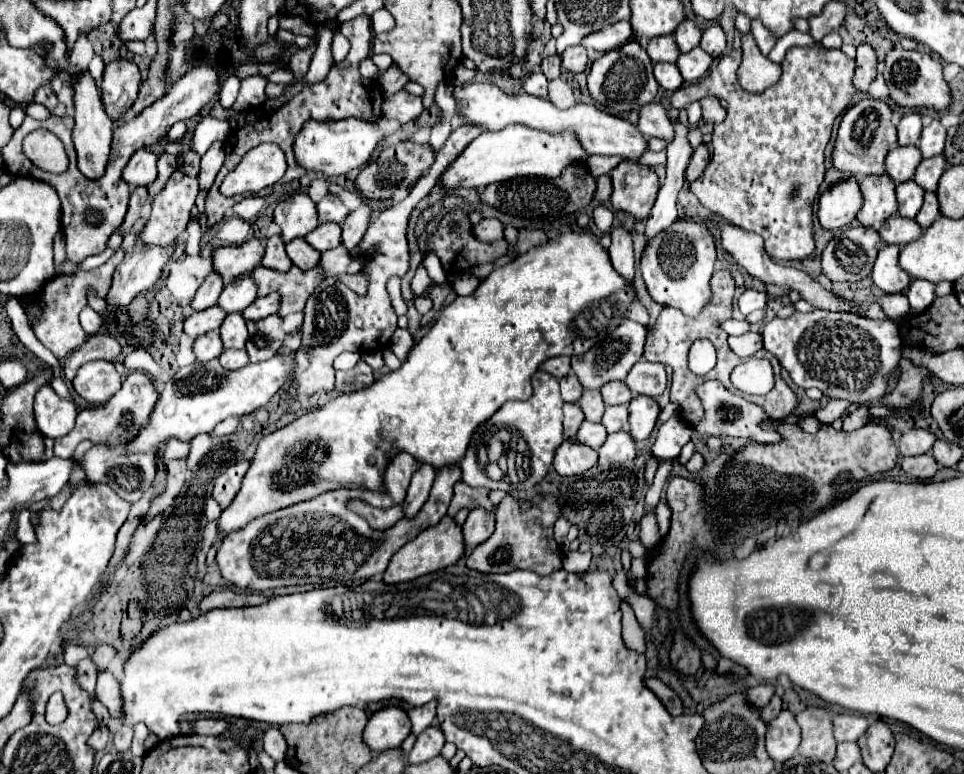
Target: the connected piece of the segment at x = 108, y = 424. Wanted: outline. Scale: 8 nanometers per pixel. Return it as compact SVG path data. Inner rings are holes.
M131 372L123 380L121 390L107 404L97 406L97 408L81 410L77 414L75 428L67 436L55 438L55 446L53 446L55 456L71 458L75 446L79 442L83 442L83 440L91 440L93 444L105 444L109 448L123 448L123 446L127 446L131 440L137 438L139 430L149 422L149 416L153 412L153 406L155 406L157 398L159 398L159 394L157 394L153 382L149 380L149 376L145 372Z

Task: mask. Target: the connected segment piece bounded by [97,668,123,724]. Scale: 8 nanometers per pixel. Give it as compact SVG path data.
M105 668L97 674L97 698L109 708L111 718L121 724L121 698L119 698L119 682L113 678L113 674Z

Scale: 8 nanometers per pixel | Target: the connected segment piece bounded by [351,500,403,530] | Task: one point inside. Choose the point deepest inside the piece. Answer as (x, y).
(378, 519)

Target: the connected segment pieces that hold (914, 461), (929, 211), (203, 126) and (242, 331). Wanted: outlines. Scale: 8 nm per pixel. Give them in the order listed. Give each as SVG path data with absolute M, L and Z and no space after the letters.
M929 454L903 458L901 466L903 466L905 474L915 476L917 480L929 480L929 478L933 478L933 476L935 476L935 472L937 472L937 462L935 462Z
M925 192L925 202L921 206L921 210L917 212L915 220L921 228L929 228L929 224L935 222L935 218L939 216L939 202L937 196L933 192Z
M210 115L205 116L194 130L191 150L202 157L214 141L226 141L231 132L232 129L228 121L218 120Z
M239 312L229 314L223 320L219 334L221 334L225 348L245 348L245 342L247 342L247 322L245 322L245 318Z

